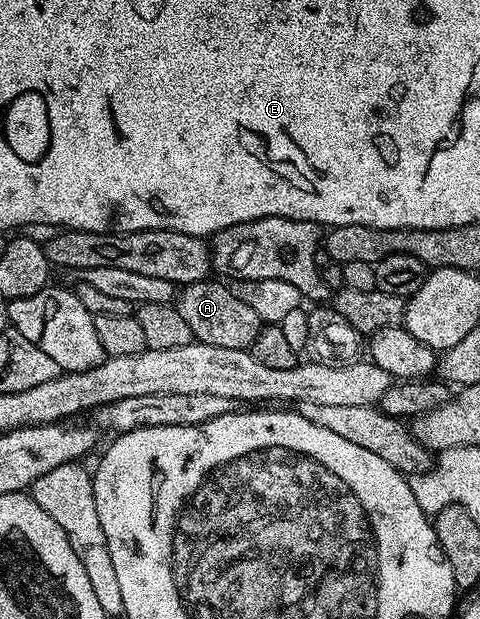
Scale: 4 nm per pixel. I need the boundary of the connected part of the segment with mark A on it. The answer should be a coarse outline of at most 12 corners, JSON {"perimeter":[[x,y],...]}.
{"perimeter":[[184,285],[194,341],[252,349],[263,322],[232,287]]}

